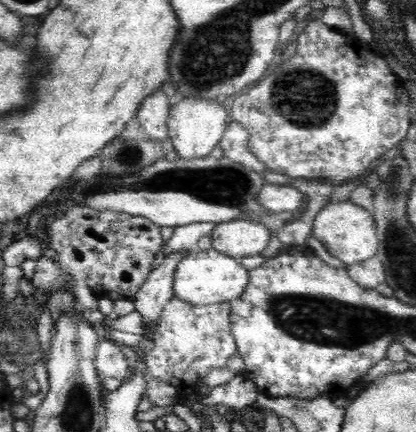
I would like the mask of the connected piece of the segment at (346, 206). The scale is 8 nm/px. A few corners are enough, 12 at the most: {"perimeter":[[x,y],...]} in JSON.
{"perimeter":[[325,205],[312,233],[347,266],[377,254],[372,213]]}

